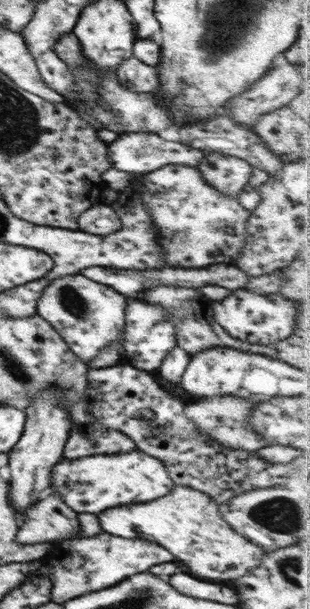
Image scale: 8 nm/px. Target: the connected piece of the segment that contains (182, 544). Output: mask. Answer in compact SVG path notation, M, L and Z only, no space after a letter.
M174 486L168 495L148 503L134 503L124 507L112 507L98 515L100 525L106 533L132 539L146 539L166 547L178 561L184 561L190 573L204 579L238 579L258 567L264 549L242 539L232 527L228 527L220 513L218 504L201 491L186 486Z

